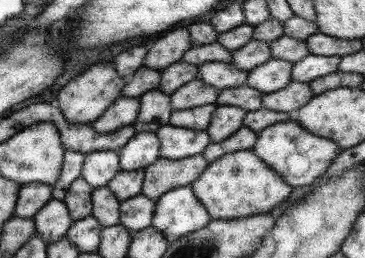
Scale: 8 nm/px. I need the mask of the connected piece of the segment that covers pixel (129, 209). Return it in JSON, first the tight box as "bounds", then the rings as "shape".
{"bounds":[119,193,154,234],"shape":[[[141,193],[119,203],[119,225],[126,232],[134,234],[151,226],[154,201],[144,198]]]}

